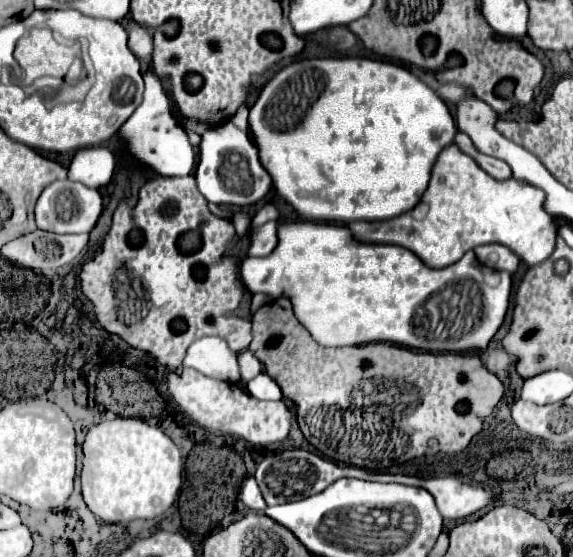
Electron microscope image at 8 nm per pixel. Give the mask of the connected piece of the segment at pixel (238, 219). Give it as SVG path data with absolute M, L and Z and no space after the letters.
M238 212L233 216L231 221L236 231L236 237L241 235L239 238L242 238L245 235L249 228L250 220L249 215L242 212Z

